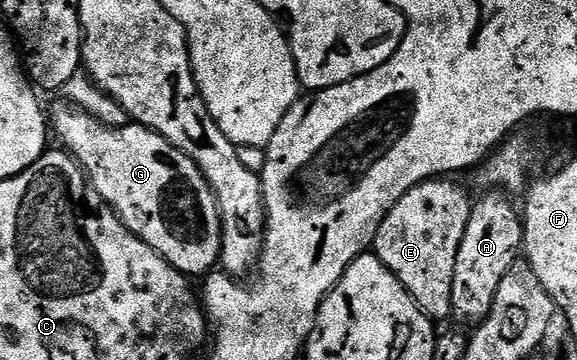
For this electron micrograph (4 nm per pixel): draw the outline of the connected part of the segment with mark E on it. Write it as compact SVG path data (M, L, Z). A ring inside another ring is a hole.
M431 180L412 187L384 216L384 224L374 237L372 253L386 265L388 272L404 284L404 288L416 300L416 304L431 320L450 318L452 314L452 276L456 276L456 252L460 252L460 240L468 228L472 198L454 180Z

